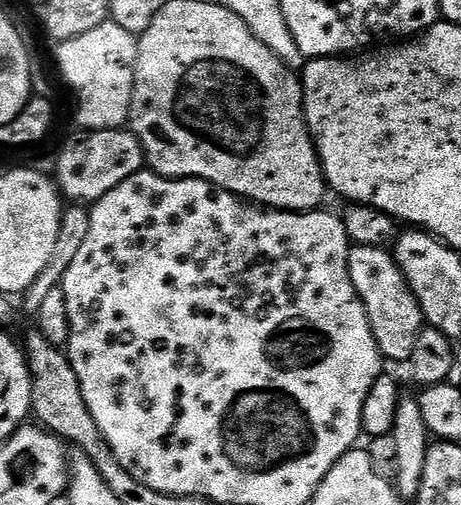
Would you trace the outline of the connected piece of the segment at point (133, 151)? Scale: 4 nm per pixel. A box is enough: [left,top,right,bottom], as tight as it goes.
[57,130,146,203]

